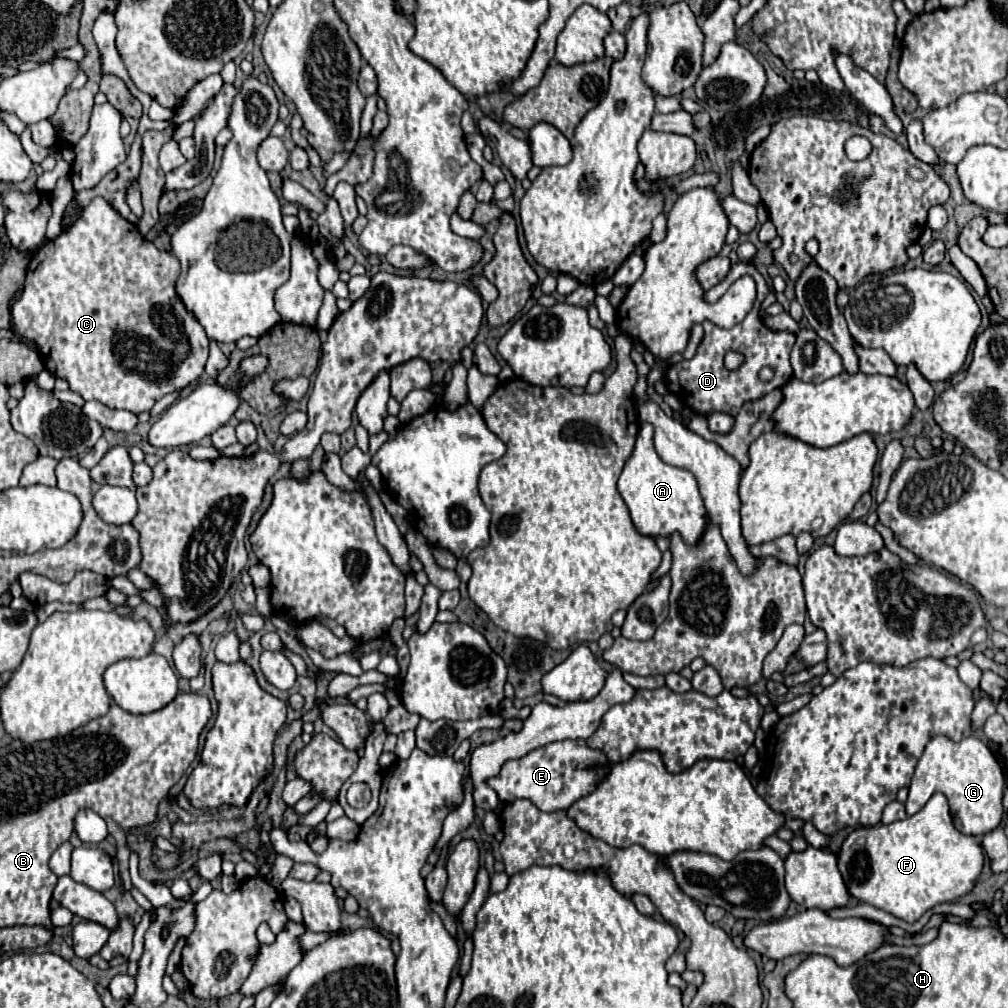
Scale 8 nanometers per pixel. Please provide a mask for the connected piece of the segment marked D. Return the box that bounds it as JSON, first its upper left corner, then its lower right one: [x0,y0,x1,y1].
[664,262,796,416]

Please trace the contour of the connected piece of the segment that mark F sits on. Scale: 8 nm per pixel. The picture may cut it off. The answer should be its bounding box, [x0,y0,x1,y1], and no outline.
[838,792,984,922]

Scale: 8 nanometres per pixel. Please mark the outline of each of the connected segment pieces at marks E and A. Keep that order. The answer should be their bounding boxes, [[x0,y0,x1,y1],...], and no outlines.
[[488,740,608,812],[618,424,706,544]]

